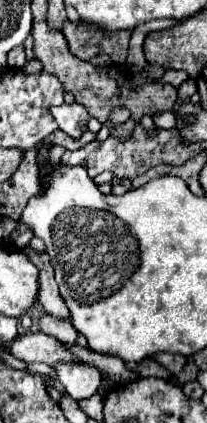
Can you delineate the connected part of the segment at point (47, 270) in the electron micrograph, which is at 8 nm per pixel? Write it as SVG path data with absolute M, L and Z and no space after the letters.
M24 249L24 253L30 257L30 261L38 267L40 271L40 277L38 277L38 285L40 285L40 291L38 291L38 301L42 303L44 311L48 315L52 315L54 319L60 319L60 321L66 321L70 319L70 313L68 313L68 307L64 305L58 289L56 289L56 281L54 281L54 269L48 261L48 255L42 253L42 255L36 255L32 253L30 249Z

